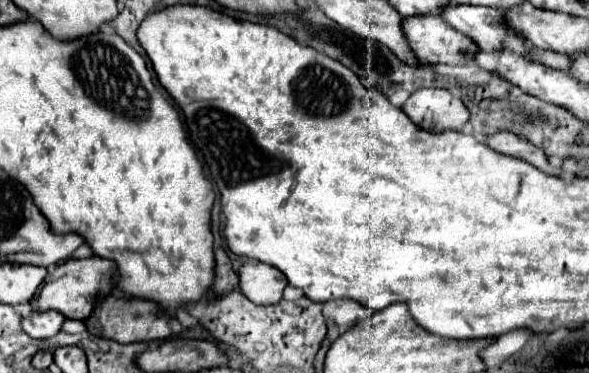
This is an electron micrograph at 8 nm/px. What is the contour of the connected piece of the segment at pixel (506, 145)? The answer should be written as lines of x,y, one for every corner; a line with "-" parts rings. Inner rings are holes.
497,132
493,136
487,138
487,146
493,148
495,152
501,154
511,154
515,158
521,158
533,166
537,166
539,170
543,170
545,174
555,174
559,176
559,170
553,168
545,156
545,152
537,146
533,146
529,140
513,134
513,132

